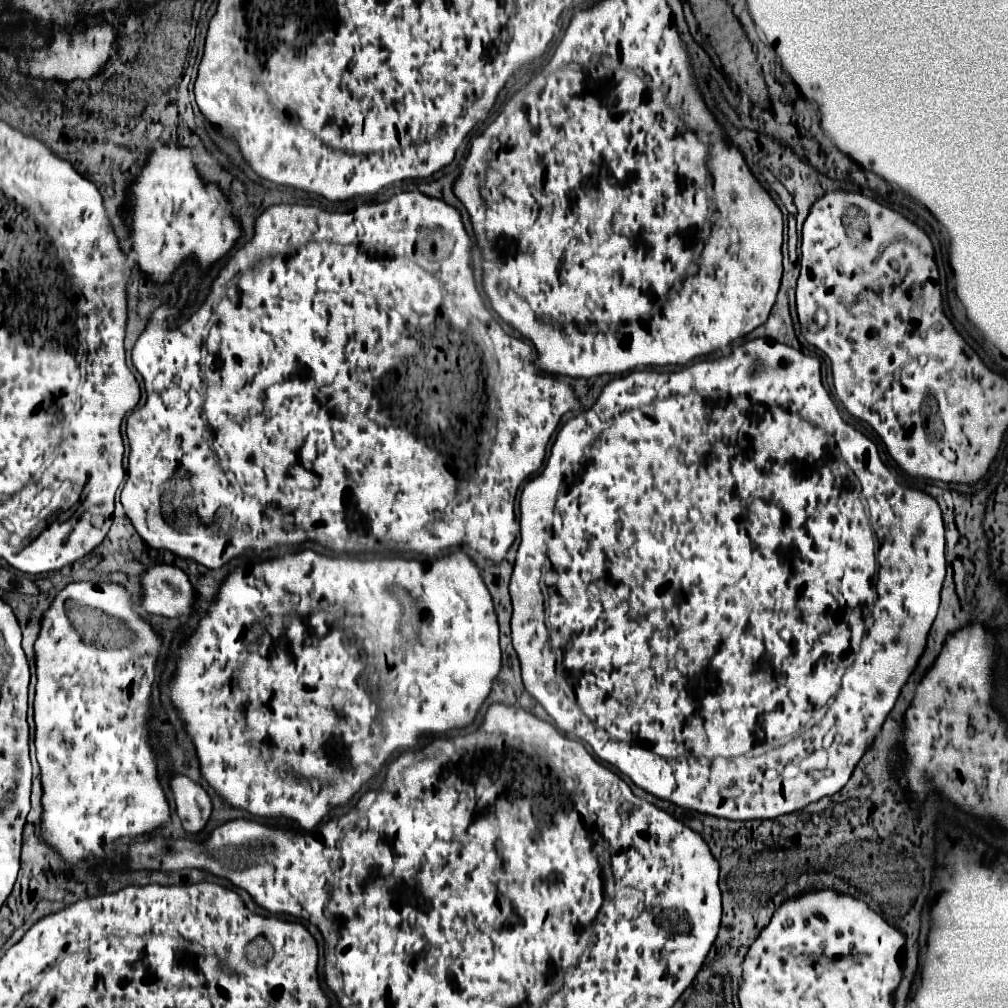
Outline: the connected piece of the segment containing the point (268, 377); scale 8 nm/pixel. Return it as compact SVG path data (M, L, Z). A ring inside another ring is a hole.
M402 192L398 196L392 196L388 202L373 202L363 203L352 212L328 212L319 206L315 205L304 205L304 204L276 204L276 206L268 206L254 222L254 236L252 240L248 240L240 250L236 250L228 262L220 268L216 280L212 282L212 288L210 288L210 294L208 298L204 300L202 306L198 306L196 310L188 312L188 314L180 314L178 308L174 308L172 304L178 300L178 292L172 294L170 302L168 304L162 304L160 308L156 308L146 324L146 330L140 334L140 338L136 340L134 348L132 348L132 362L134 362L134 368L142 374L144 378L144 388L146 388L146 394L148 394L148 400L142 408L136 408L130 416L128 416L128 426L126 426L126 434L128 434L128 442L130 442L130 466L128 466L128 480L122 488L122 506L126 510L126 516L130 518L130 522L134 524L136 532L140 534L140 538L150 546L150 548L156 548L156 550L170 550L172 554L180 556L180 558L192 558L196 560L198 564L206 566L206 568L212 568L212 570L218 570L222 568L224 564L228 564L232 558L236 556L242 556L246 550L252 550L252 552L264 552L264 550L272 550L276 546L300 546L304 542L316 542L332 552L342 552L342 554L354 554L358 553L374 553L384 552L384 555L396 555L396 554L414 554L421 559L431 559L439 556L446 556L447 550L452 547L472 546L486 562L492 562L492 564L500 564L504 558L506 558L506 552L510 550L512 542L516 540L516 534L518 534L518 524L516 524L516 516L514 516L514 498L516 498L516 492L520 488L522 482L526 482L526 478L530 478L534 472L540 470L542 462L544 462L544 456L546 456L546 444L550 440L550 436L554 434L560 418L572 410L572 408L580 408L580 398L576 394L576 390L562 382L558 376L552 376L552 374L538 374L540 368L536 366L536 360L534 360L534 354L530 350L530 344L528 340L518 340L510 334L506 334L500 324L490 324L488 322L488 328L484 328L484 320L490 320L490 312L488 308L484 306L484 300L476 288L476 280L474 280L474 270L470 266L472 262L472 240L468 236L468 232L464 230L464 224L462 224L462 216L460 212L446 204L444 200L438 200L438 198L432 198L432 196L426 196L422 192ZM484 330L488 334L488 340L494 344L494 360L498 362L498 376L494 380L494 392L496 392L496 398L498 398L498 428L494 432L494 444L490 446L490 452L486 456L486 450L482 448L480 444L480 436L482 432L474 432L474 424L470 424L470 420L466 420L466 412L464 408L458 406L458 400L460 400L460 394L466 394L466 386L474 386L474 378L476 378L476 370L474 370L474 364L478 364L478 350L480 350L480 338L484 338ZM424 334L426 334L426 368L424 368Z

